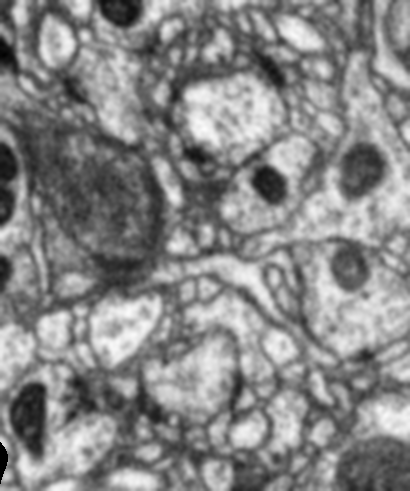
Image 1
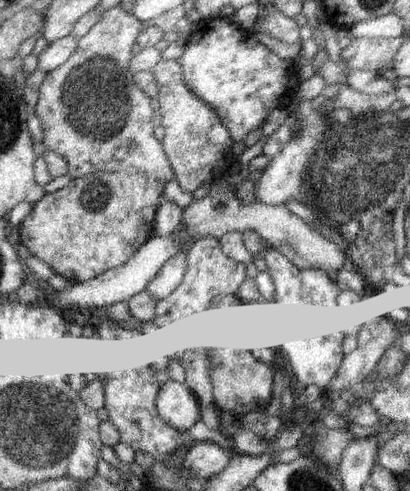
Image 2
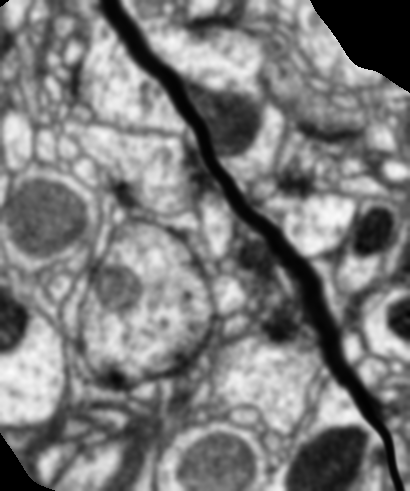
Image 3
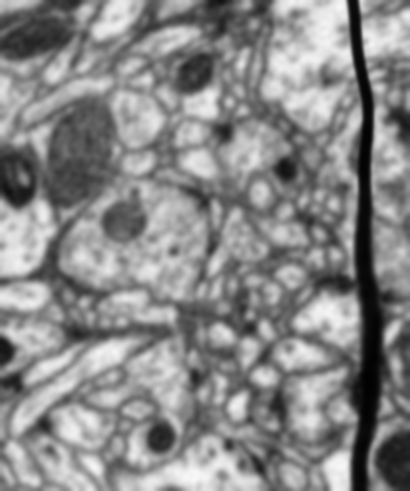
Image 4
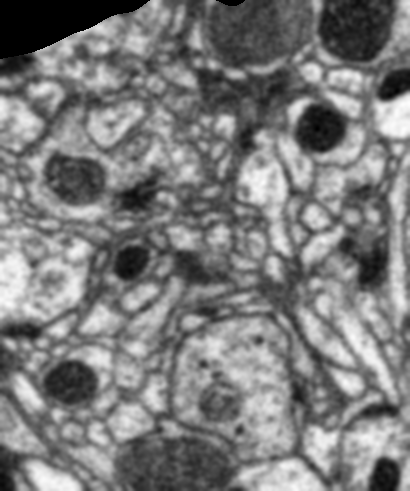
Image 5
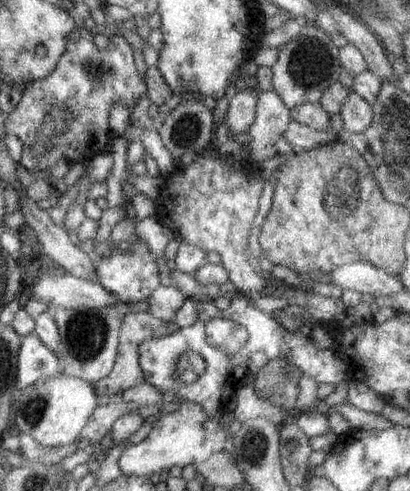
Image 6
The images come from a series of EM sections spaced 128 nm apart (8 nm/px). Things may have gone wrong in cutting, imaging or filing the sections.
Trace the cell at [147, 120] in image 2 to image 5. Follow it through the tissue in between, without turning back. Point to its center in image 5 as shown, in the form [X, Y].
[129, 421]

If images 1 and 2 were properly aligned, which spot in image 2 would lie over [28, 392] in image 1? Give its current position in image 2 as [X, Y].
[391, 398]

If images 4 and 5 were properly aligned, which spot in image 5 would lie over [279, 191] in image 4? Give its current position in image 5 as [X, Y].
[152, 264]

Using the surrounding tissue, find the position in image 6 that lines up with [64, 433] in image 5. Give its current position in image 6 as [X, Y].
[358, 45]

